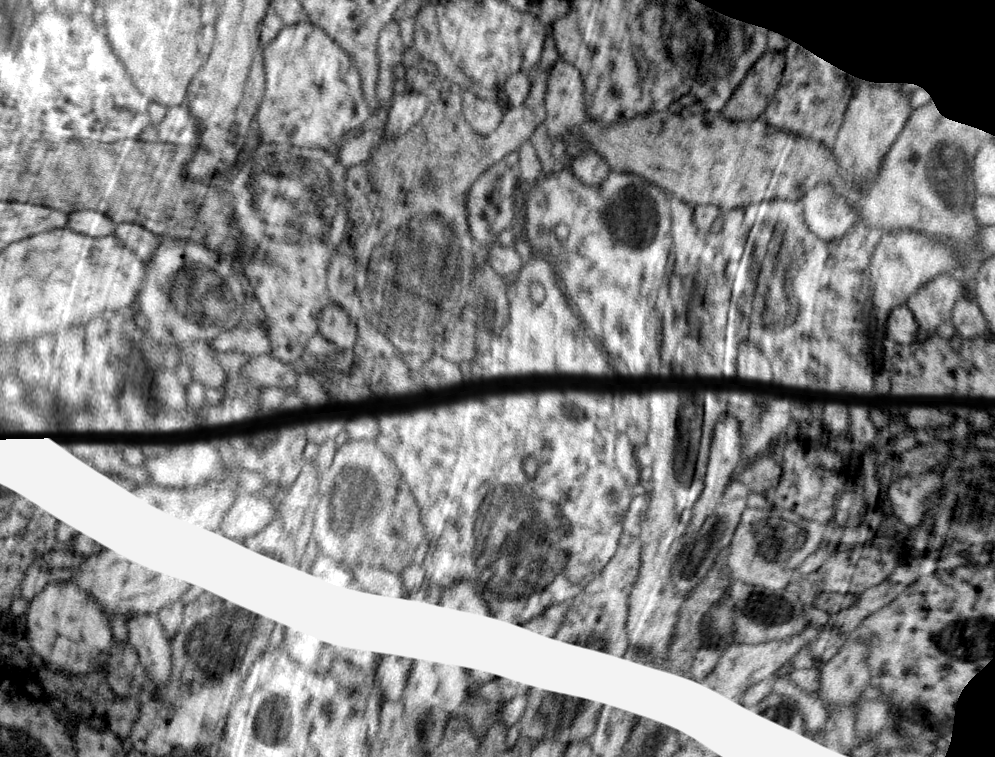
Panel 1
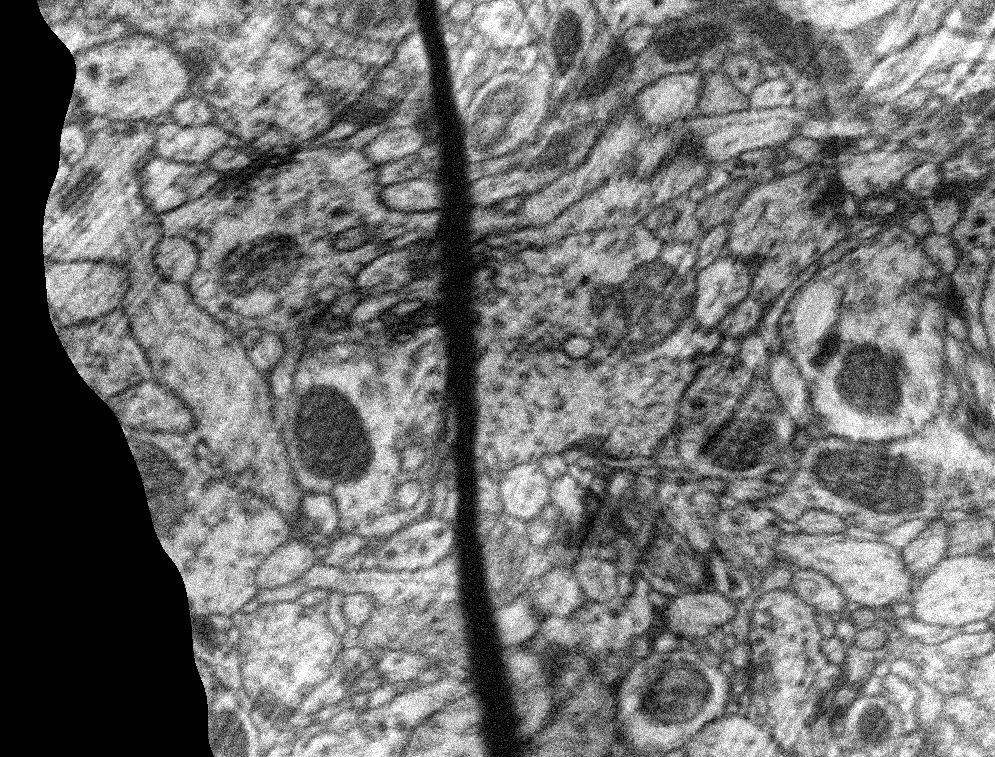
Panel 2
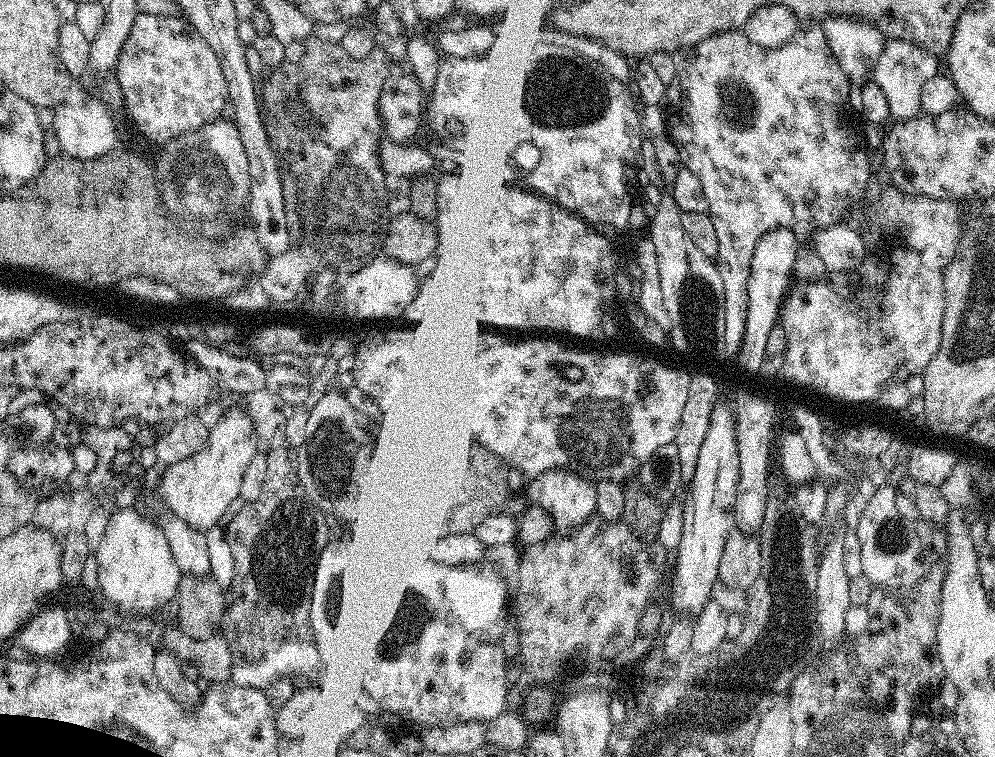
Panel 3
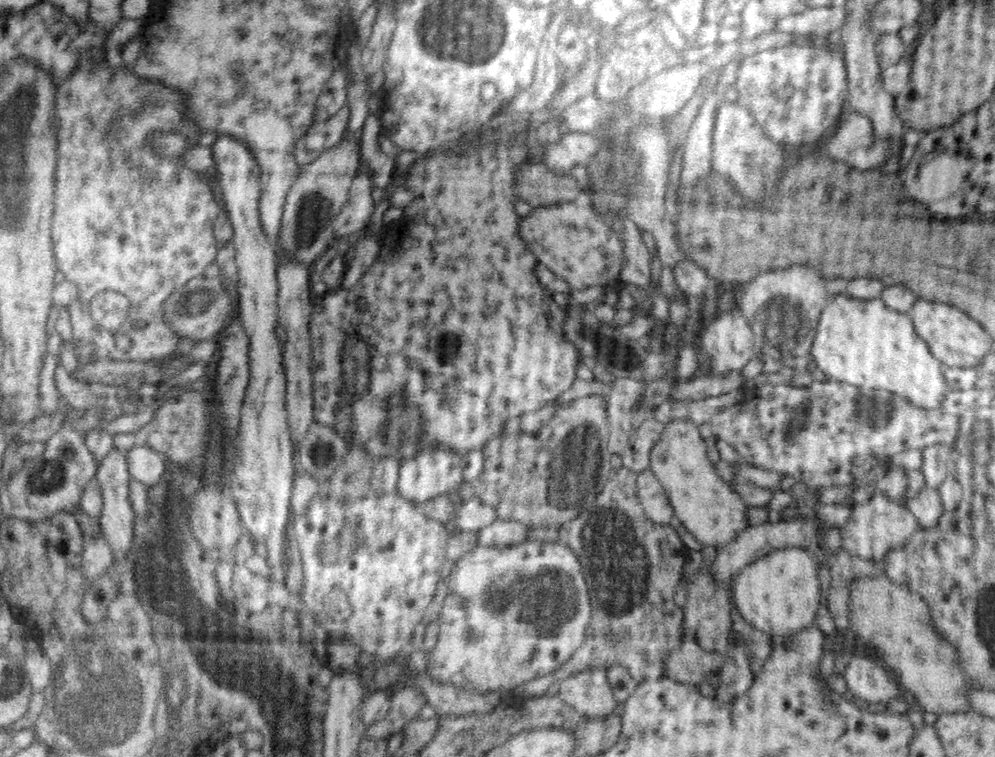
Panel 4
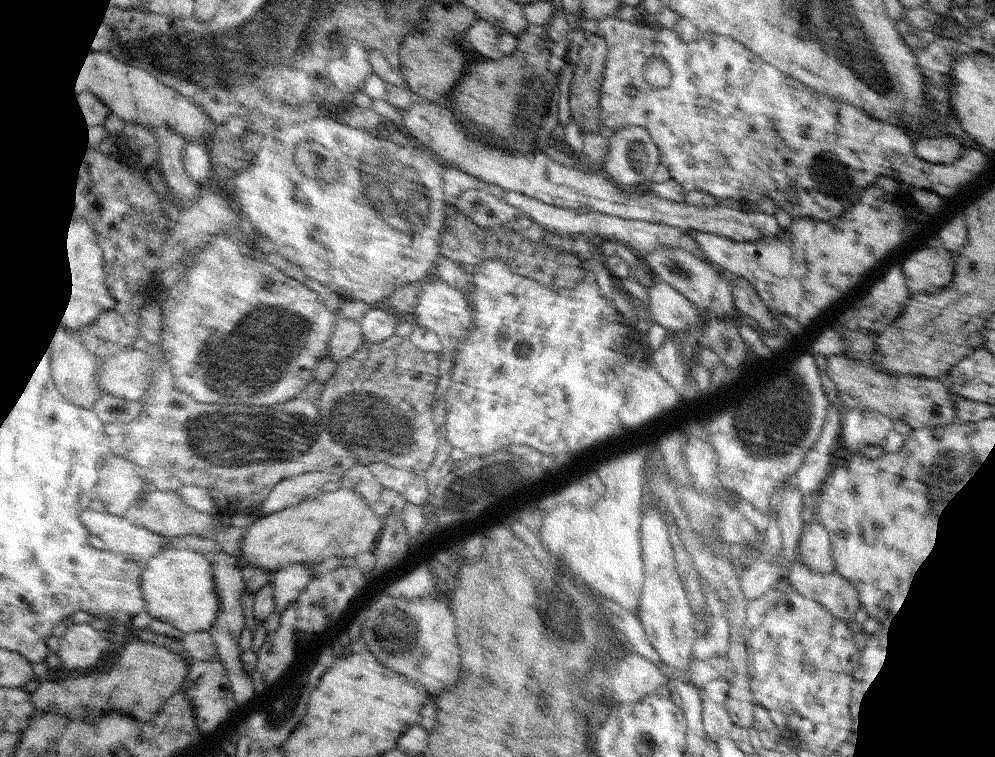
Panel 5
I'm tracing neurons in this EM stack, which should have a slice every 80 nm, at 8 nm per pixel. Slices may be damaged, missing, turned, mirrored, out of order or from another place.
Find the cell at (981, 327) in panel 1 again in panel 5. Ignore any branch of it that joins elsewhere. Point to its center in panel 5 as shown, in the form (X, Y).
(948, 146)

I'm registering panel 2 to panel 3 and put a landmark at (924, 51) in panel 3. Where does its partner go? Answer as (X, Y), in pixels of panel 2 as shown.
(155, 137)

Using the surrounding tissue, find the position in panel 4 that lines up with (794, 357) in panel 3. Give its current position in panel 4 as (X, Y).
(194, 257)

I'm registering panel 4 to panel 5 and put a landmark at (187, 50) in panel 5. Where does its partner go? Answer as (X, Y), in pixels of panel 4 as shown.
(287, 741)

